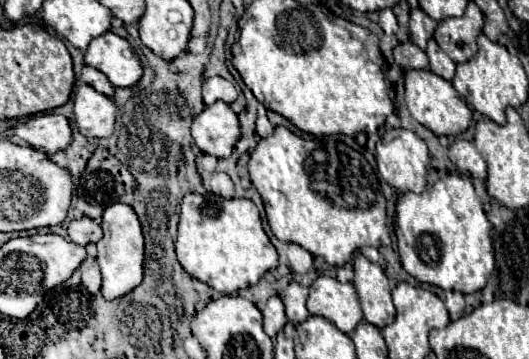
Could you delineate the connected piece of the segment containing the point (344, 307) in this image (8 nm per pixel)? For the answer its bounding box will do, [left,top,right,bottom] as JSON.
[307,275,363,335]

